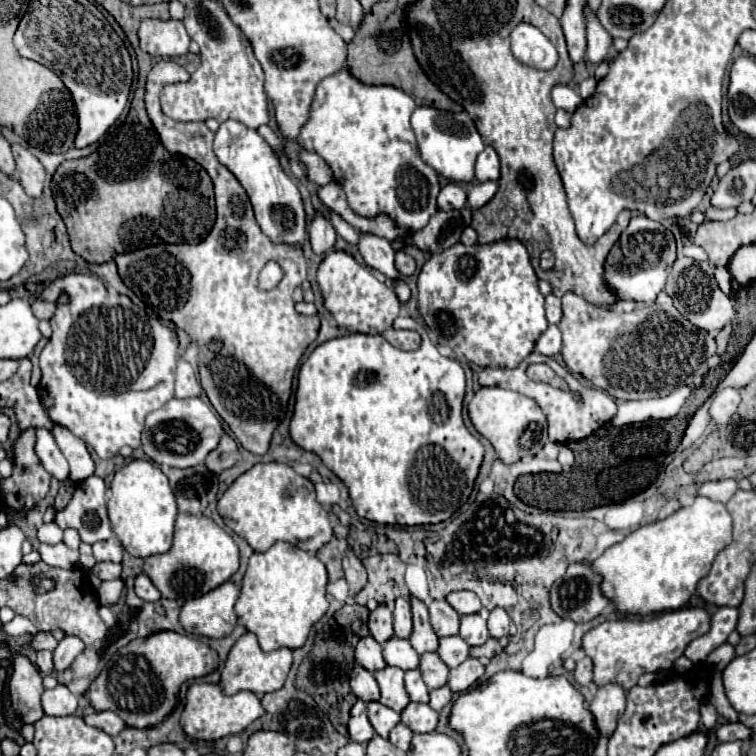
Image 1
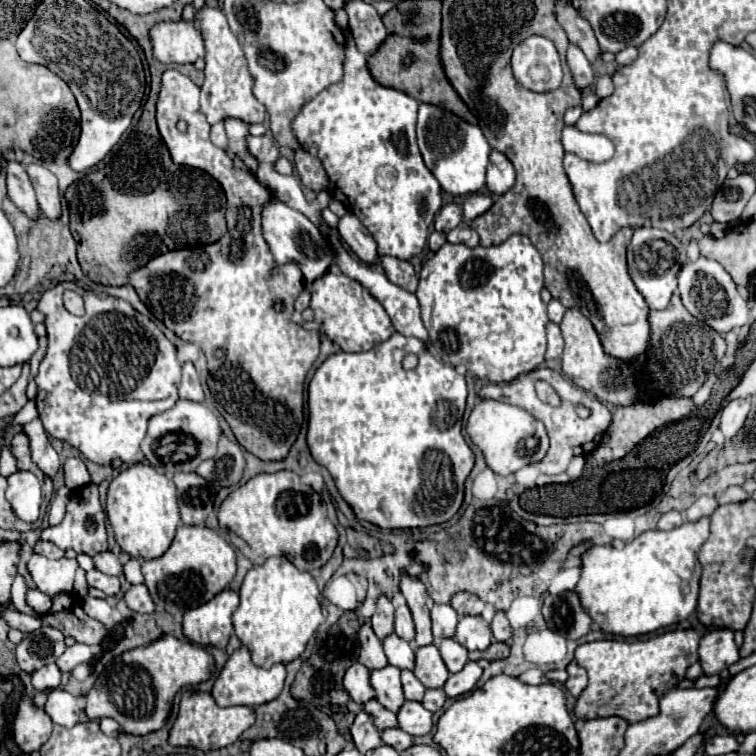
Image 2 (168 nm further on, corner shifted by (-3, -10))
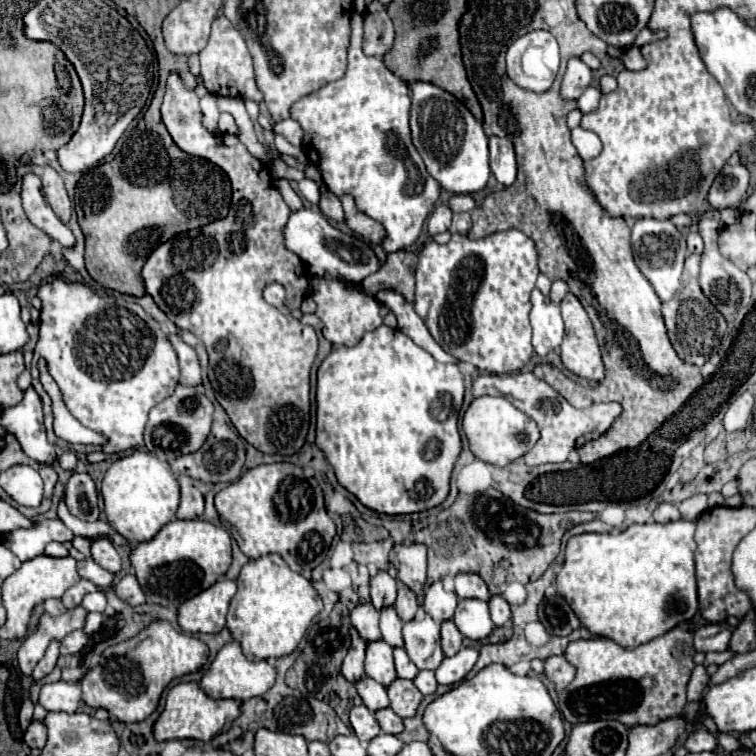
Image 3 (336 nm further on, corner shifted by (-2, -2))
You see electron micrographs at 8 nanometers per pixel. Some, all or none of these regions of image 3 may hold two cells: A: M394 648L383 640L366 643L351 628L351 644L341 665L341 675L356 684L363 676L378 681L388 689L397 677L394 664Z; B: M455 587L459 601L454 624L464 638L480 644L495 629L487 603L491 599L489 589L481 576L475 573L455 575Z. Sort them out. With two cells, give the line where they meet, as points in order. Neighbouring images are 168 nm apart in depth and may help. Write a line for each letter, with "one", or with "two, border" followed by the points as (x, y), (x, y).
A: two, border (367, 643), (364, 655), (365, 675)
B: two, border (459, 600), (461, 598), (480, 598), (486, 602)

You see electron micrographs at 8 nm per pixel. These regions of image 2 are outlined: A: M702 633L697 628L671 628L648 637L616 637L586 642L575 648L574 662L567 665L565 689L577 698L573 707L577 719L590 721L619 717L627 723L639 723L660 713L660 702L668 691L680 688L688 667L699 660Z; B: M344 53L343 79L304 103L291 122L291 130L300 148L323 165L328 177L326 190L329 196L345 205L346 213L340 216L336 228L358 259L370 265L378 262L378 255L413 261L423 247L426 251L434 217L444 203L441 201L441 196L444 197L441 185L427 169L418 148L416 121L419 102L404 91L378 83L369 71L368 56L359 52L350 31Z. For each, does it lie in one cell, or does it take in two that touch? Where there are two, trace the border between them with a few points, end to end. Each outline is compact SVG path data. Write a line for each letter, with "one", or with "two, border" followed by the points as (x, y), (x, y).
A: two, border (574, 662), (586, 672), (587, 676), (586, 685), (578, 694), (578, 697)
B: two, border (346, 212), (350, 211), (371, 235), (378, 254)

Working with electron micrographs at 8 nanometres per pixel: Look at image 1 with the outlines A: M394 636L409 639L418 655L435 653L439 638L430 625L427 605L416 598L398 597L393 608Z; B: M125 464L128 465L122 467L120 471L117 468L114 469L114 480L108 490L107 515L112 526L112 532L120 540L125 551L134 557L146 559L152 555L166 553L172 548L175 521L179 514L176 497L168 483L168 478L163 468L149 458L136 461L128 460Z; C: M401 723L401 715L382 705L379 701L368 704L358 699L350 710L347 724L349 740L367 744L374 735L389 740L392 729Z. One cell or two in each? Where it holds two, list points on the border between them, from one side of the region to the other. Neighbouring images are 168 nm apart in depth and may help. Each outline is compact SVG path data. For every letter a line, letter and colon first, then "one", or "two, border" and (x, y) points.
A: two, border (411, 598), (412, 629), (409, 638)
B: one
C: two, border (367, 704), (367, 719), (377, 733)

